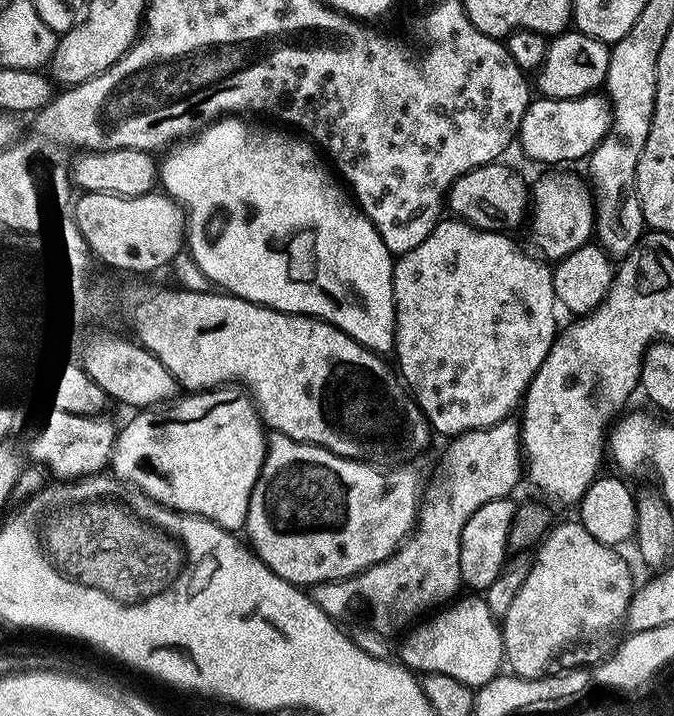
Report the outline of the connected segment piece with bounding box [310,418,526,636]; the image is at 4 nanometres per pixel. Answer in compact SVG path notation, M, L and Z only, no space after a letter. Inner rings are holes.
M509 418L489 428L464 432L461 436L455 437L449 443L452 445L444 452L444 469L440 472L441 480L429 492L427 489L418 509L418 523L412 529L408 539L397 548L390 558L386 558L350 578L311 585L310 595L317 606L332 620L337 622L365 620L378 635L392 636L395 632L403 633L405 630L411 629L421 618L427 617L429 613L441 606L447 605L457 595L455 592L462 588L460 543L466 522L470 522L470 516L480 506L486 506L486 502L511 497L513 495L511 492L519 486L520 480L522 484L522 473L525 471L526 465L520 442L520 424L514 421L515 419Z

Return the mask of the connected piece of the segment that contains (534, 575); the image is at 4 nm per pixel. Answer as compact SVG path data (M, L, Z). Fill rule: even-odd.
M579 522L572 524L560 524L551 529L544 536L539 548L535 551L536 560L531 563L526 582L522 584L522 590L518 590L518 594L514 598L514 602L510 602L510 610L506 610L506 614L502 617L502 629L504 638L504 655L506 657L507 667L510 669L511 675L520 676L524 680L539 680L549 671L548 668L552 664L552 659L563 650L567 644L576 644L579 640L584 640L587 636L600 636L603 632L608 632L611 628L621 627L622 621L627 617L628 607L630 606L630 598L634 591L634 583L632 584L632 568L619 556L615 547L598 542L594 538L594 534L590 534L590 530L586 530Z

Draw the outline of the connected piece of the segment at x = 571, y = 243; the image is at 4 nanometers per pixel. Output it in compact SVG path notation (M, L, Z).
M552 170L530 188L530 224L532 220L531 247L545 261L555 262L566 258L578 246L593 239L596 226L594 200L589 187L576 176L563 176L560 170Z

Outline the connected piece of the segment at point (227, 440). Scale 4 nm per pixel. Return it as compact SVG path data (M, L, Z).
M240 386L196 390L182 396L163 406L137 411L133 415L136 417L117 431L110 461L111 475L141 488L154 498L154 502L173 508L175 512L190 512L193 516L213 520L230 533L239 533L248 523L250 498L260 477L266 451L266 428L256 402Z

